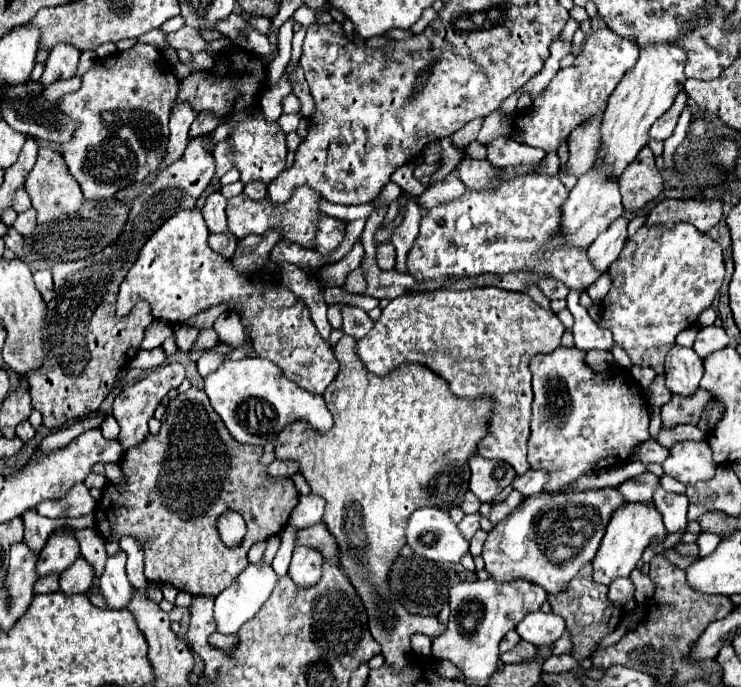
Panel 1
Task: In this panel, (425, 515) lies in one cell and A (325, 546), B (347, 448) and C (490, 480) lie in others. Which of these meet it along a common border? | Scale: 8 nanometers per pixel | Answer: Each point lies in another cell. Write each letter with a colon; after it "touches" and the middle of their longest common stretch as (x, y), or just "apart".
A: apart
B: touches (414, 511)
C: apart

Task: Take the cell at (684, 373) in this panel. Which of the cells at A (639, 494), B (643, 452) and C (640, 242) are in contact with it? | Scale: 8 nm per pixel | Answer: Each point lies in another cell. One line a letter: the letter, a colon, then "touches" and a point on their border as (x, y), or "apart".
A: apart
B: apart
C: touches (665, 358)

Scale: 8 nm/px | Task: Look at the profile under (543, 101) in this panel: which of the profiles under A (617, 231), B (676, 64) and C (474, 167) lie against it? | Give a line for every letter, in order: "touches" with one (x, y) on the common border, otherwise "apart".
A: apart
B: touches (622, 77)
C: apart

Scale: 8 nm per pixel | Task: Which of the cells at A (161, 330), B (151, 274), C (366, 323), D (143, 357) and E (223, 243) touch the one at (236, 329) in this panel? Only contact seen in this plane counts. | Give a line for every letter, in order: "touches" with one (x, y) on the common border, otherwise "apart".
A: apart
B: touches (240, 317)
C: apart
D: apart
E: apart

